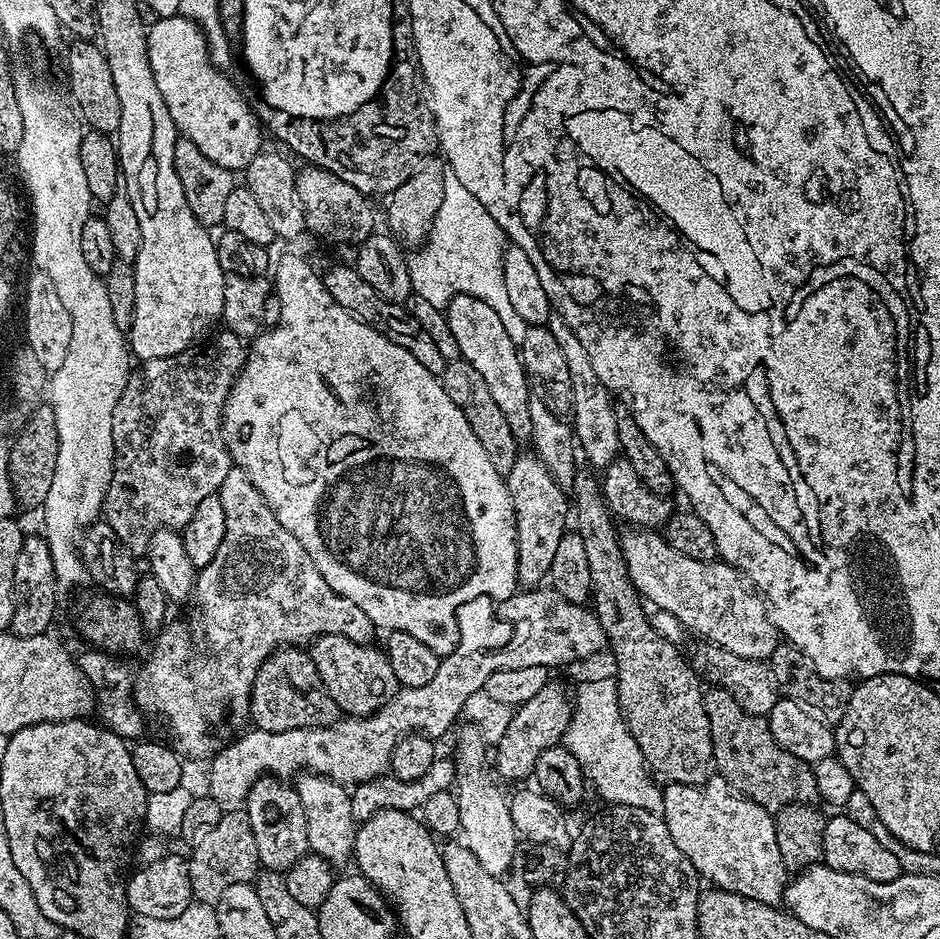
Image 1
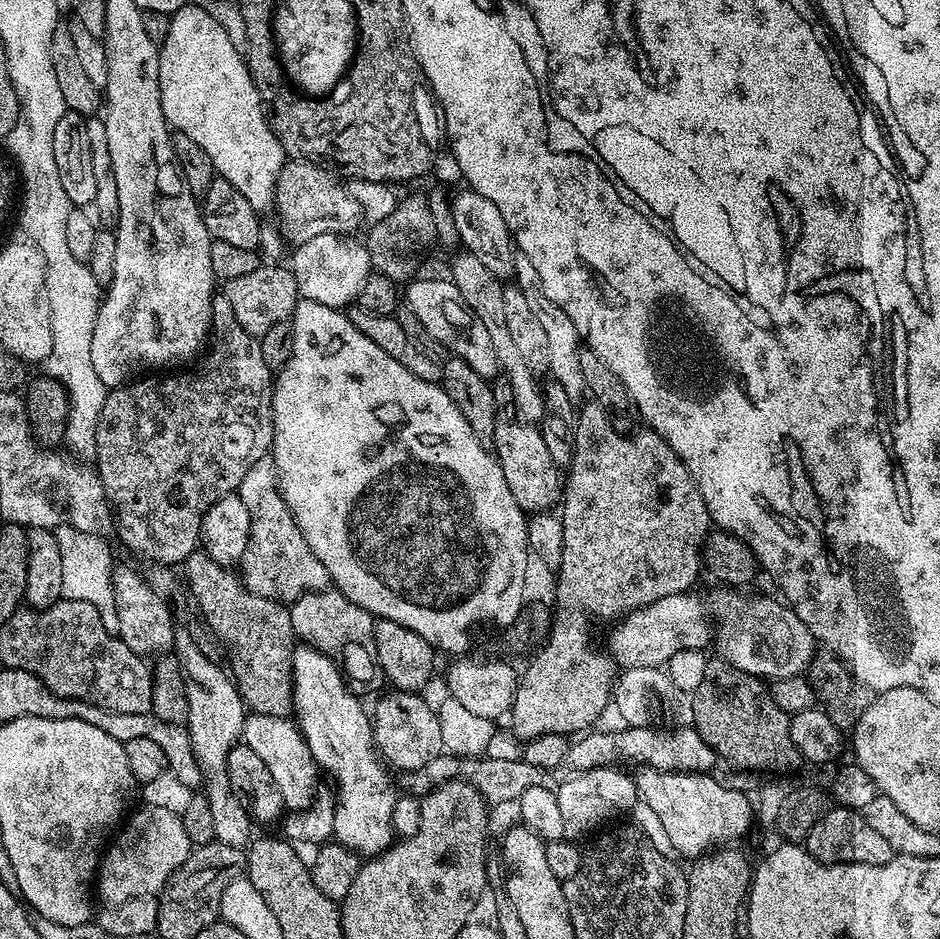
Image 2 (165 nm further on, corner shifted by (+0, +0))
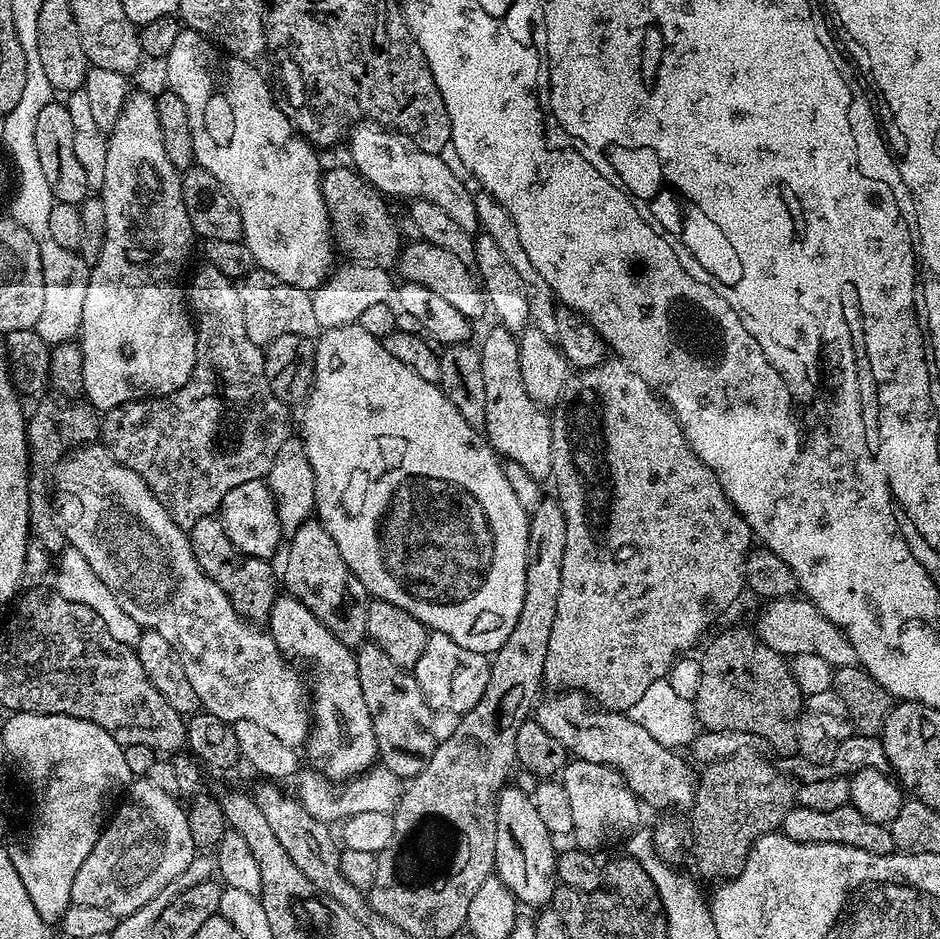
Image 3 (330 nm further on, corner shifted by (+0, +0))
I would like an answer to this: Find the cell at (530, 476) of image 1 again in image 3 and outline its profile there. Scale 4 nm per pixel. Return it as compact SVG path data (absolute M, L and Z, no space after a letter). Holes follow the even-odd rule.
M493 326L478 344L482 358L482 379L486 382L486 422L482 429L488 444L497 456L518 462L541 482L553 475L552 417L522 386L522 370L518 366L517 333Z

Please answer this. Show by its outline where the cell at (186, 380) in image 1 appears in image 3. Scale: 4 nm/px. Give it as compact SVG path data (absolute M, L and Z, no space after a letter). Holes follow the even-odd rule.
M207 262L201 263L201 268L193 274L192 281L187 281L186 299L196 325L196 369L192 371L192 376L186 382L186 386L182 386L177 392L171 392L169 396L131 400L103 413L98 436L104 447L108 449L109 454L119 464L134 470L134 474L138 474L138 478L142 478L142 482L146 482L146 486L150 486L150 490L158 498L158 502L162 502L162 506L170 514L170 518L174 518L177 526L191 530L194 522L219 513L222 498L226 498L226 494L230 494L230 490L234 490L234 486L242 486L242 482L264 480L267 477L270 466L274 466L274 458L278 458L278 450L282 450L282 442L290 439L290 432L288 432L290 408L278 398L274 398L274 390L270 390L270 382L266 382L264 348L250 342L250 334L246 334L246 321L242 315L242 298L237 281L226 278L226 274L222 274L222 270L214 270L214 266L210 266Z

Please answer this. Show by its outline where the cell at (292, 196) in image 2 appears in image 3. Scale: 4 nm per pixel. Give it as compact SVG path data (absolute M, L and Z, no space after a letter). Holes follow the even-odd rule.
M348 166L332 168L329 172L327 169L321 175L320 189L326 202L335 247L349 252L353 261L391 269L401 253L402 237L397 228L397 217L388 209L389 201L359 172Z

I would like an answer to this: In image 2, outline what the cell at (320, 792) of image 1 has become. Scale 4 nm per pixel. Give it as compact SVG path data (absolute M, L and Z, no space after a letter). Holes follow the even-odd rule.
M257 712L245 715L242 742L266 762L266 770L270 770L270 778L274 778L274 786L278 786L282 794L285 809L305 810L312 804L318 787L318 769L314 754L310 754L310 746L306 746L295 719Z

